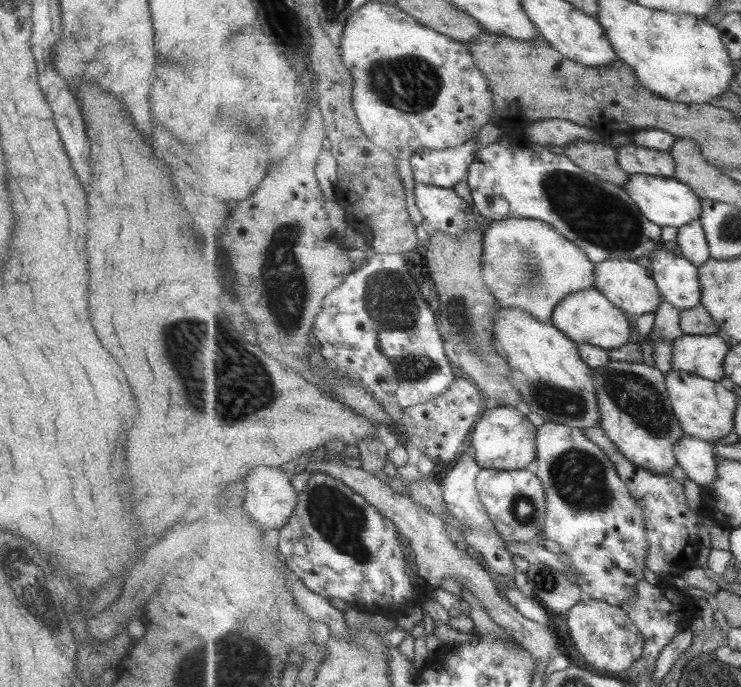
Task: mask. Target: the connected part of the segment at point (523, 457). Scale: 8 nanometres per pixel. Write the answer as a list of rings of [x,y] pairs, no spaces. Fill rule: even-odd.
[[[514,407],[491,408],[482,415],[471,435],[470,450],[482,469],[521,470],[533,468],[537,459],[538,427]]]

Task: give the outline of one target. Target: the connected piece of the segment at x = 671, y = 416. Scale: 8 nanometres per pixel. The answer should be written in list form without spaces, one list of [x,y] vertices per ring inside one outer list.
[[[611,361],[607,366],[594,369],[596,376],[597,398],[601,411],[601,427],[606,435],[619,447],[619,450],[639,467],[657,474],[670,473],[678,465],[674,446],[685,435],[681,423],[675,415],[673,402],[667,391],[667,376],[650,364]]]

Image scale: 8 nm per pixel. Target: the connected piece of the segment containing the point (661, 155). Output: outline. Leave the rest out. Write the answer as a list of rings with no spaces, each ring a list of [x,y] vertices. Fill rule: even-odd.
[[[631,142],[618,149],[620,167],[628,174],[650,174],[673,177],[676,173],[676,158],[669,151],[649,149]]]

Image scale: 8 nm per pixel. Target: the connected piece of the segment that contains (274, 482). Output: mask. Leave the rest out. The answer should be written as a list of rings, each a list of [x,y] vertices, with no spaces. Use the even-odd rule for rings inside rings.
[[[259,466],[249,471],[244,479],[246,493],[240,502],[263,530],[283,530],[296,513],[299,495],[291,484],[290,475],[281,467]]]

